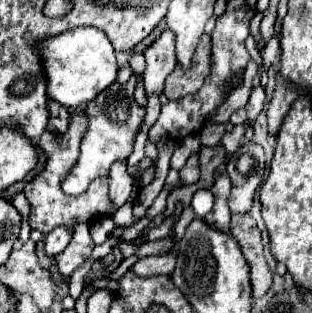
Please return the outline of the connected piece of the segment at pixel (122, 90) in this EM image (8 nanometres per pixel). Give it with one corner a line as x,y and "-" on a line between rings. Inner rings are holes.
130,77
126,85
114,83
110,89
102,91
94,101
88,103
86,111
90,115
90,125
88,125
88,131
82,139
78,161
76,161
74,169
70,169
70,173
62,181
62,191
64,193
68,193
68,195
84,193
86,187
96,177
108,175
114,161
126,161
130,157
138,127
144,119
144,107
140,107
134,99
136,83
138,83
136,77

